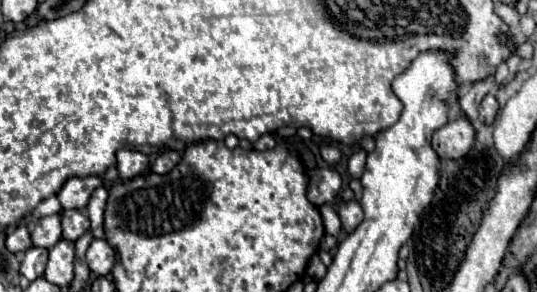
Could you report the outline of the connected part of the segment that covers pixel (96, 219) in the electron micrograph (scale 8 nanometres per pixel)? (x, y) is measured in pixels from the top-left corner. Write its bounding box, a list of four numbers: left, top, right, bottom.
[86,187,108,239]

